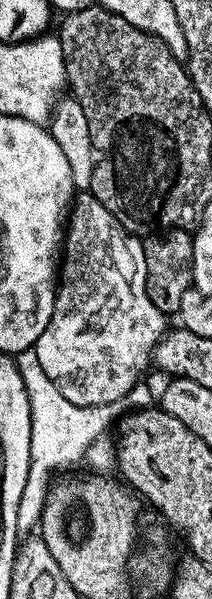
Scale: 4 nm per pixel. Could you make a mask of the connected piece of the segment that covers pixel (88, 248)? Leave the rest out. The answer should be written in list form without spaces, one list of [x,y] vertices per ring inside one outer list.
[[[77,191],[70,205],[70,215],[66,220],[66,235],[62,240],[62,263],[58,268],[54,314],[50,318],[46,330],[42,330],[42,338],[38,338],[34,349],[38,354],[38,362],[42,362],[42,370],[46,370],[46,378],[50,378],[50,382],[54,382],[54,386],[58,386],[62,398],[83,408],[93,408],[99,404],[115,405],[116,400],[122,399],[139,382],[140,375],[147,370],[148,364],[150,368],[153,363],[152,352],[166,331],[164,320],[166,320],[165,313],[160,312],[158,306],[154,306],[154,302],[150,302],[150,298],[146,294],[146,258],[141,237],[127,232],[124,225],[118,222],[118,218],[114,218],[114,214],[110,214],[110,210],[106,210],[106,206],[102,206],[102,202],[98,202],[98,198],[92,196],[91,191]]]

